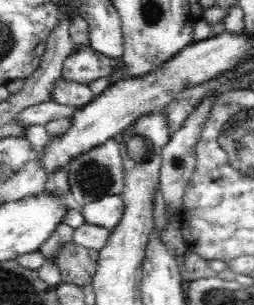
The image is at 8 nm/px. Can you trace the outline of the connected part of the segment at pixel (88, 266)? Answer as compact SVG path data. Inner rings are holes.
M72 240L56 252L54 263L60 270L63 283L83 288L93 282L98 269L98 250L79 246Z

